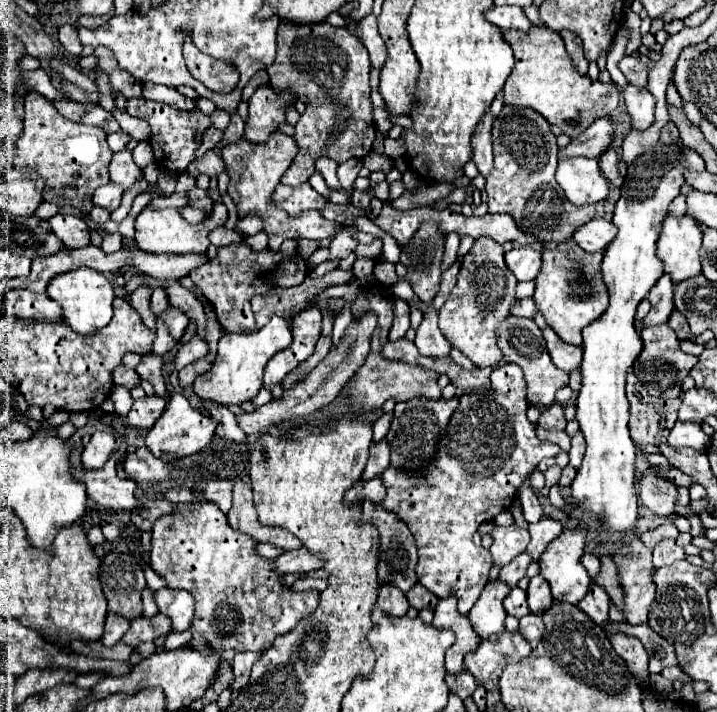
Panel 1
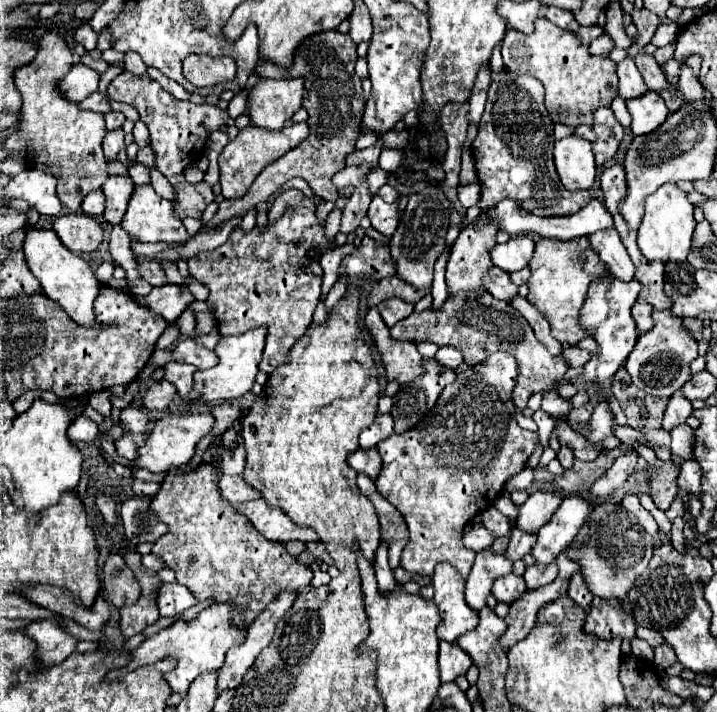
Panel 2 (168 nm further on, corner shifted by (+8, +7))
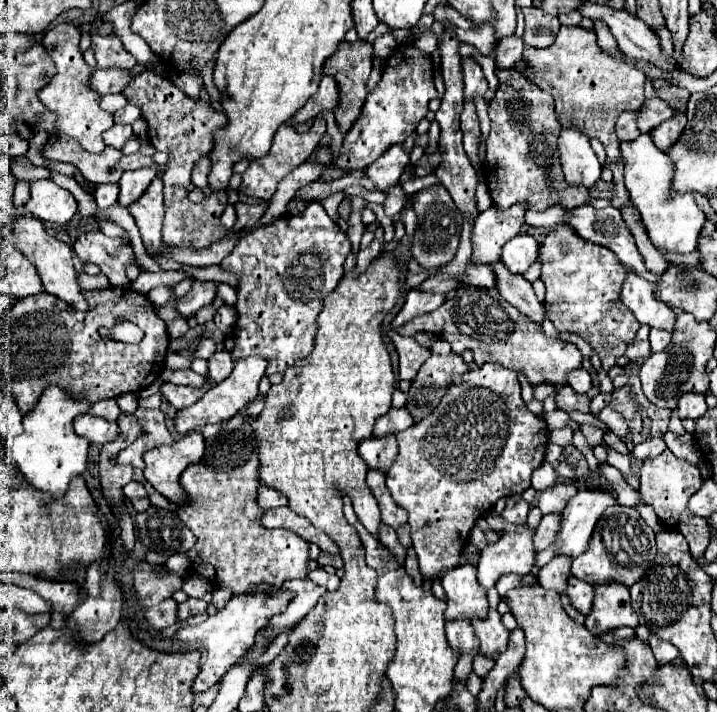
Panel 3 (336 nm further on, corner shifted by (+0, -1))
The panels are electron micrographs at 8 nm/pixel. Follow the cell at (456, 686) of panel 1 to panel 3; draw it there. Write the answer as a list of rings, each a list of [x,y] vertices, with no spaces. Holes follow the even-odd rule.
[[[449,620],[445,630],[447,630],[449,644],[453,648],[457,648],[461,654],[467,654],[467,652],[479,654],[479,640],[477,640],[469,620]]]

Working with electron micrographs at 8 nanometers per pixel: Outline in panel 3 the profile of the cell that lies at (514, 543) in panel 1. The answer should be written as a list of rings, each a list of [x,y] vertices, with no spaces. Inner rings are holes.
[[[519,496],[519,498],[507,498],[507,506],[501,516],[503,516],[503,520],[507,520],[511,524],[525,524],[527,512],[529,512],[529,502],[525,502]]]

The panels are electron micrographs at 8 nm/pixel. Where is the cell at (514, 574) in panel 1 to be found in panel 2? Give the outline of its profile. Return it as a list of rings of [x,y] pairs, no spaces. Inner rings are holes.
[[[509,520],[511,526],[511,540],[509,540],[509,546],[505,550],[505,556],[515,562],[515,560],[521,560],[525,554],[531,552],[531,548],[535,546],[535,534],[527,534],[527,532],[521,532],[517,528],[516,524]]]

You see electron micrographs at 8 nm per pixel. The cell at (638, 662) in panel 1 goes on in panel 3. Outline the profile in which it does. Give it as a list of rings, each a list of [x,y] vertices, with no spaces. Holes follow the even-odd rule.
[[[601,584],[593,590],[593,608],[591,614],[585,616],[585,626],[593,634],[603,634],[617,626],[637,626],[639,618],[631,608],[629,588],[623,584]]]

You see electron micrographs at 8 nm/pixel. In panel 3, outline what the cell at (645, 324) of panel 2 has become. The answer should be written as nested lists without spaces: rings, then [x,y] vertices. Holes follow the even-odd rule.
[[[651,328],[651,352],[661,352],[663,348],[667,348],[667,344],[671,342],[671,334],[665,332],[665,330],[657,330],[657,328]]]

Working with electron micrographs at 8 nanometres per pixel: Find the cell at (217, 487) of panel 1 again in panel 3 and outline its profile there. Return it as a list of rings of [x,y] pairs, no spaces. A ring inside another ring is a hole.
[[[261,486],[261,488],[259,488],[257,502],[259,502],[259,506],[261,506],[263,510],[287,506],[287,498],[285,498],[279,490],[273,490],[273,488],[269,488],[269,486]]]

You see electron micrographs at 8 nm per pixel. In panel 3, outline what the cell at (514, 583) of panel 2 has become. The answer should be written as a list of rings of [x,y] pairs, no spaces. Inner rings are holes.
[[[505,574],[497,580],[497,590],[499,590],[499,596],[503,598],[507,594],[507,590],[513,590],[513,588],[521,588],[521,586],[531,586],[531,584],[537,584],[537,576],[533,574],[527,574],[527,576],[515,576],[515,574]]]

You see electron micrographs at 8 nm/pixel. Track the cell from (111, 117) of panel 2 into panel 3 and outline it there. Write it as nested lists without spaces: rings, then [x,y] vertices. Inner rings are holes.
[[[129,104],[129,106],[121,108],[119,112],[115,112],[113,116],[115,116],[117,124],[133,124],[135,120],[141,118],[141,110],[135,104]]]

